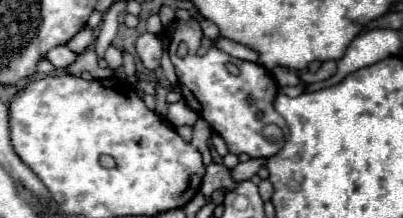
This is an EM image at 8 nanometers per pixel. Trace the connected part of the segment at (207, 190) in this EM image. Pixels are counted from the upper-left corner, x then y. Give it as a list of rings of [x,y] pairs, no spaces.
[[[211,163],[207,167],[207,173],[203,177],[203,187],[201,187],[201,193],[205,197],[209,197],[213,191],[217,189],[235,189],[237,185],[233,185],[233,178],[230,175],[230,170],[223,165],[217,165],[217,163]]]

